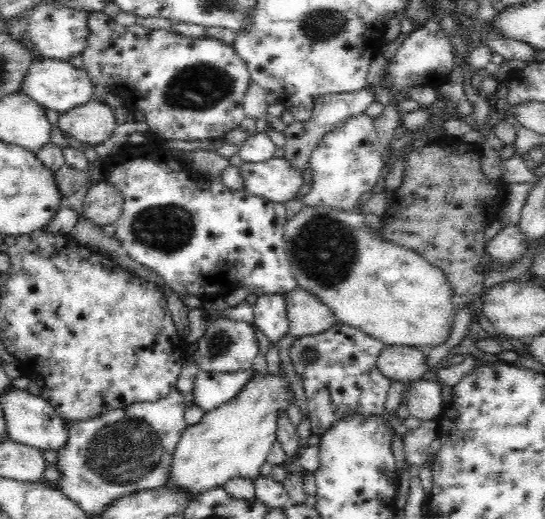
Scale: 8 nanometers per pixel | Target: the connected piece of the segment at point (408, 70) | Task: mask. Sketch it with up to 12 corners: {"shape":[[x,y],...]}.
{"shape":[[416,27],[388,66],[396,90],[428,85],[458,65],[444,29]]}

